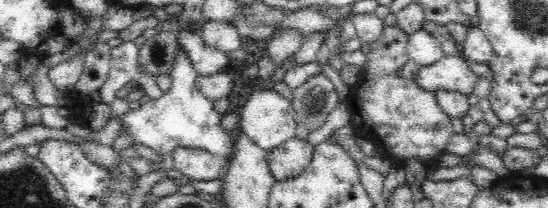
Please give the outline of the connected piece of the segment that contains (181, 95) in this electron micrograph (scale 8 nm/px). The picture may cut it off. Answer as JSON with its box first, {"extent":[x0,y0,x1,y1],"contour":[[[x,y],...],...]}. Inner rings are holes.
{"extent":[113,39,233,164],"contour":[[[175,39],[175,59],[169,71],[171,87],[159,99],[150,100],[137,110],[129,110],[123,116],[123,128],[119,136],[114,139],[113,147],[118,152],[133,143],[143,143],[145,147],[157,151],[161,155],[170,153],[175,147],[195,147],[206,149],[213,155],[218,155],[227,164],[229,157],[233,157],[233,139],[229,133],[220,127],[219,114],[213,110],[213,102],[205,98],[197,89],[196,79],[200,76],[194,68],[189,55]]]}

